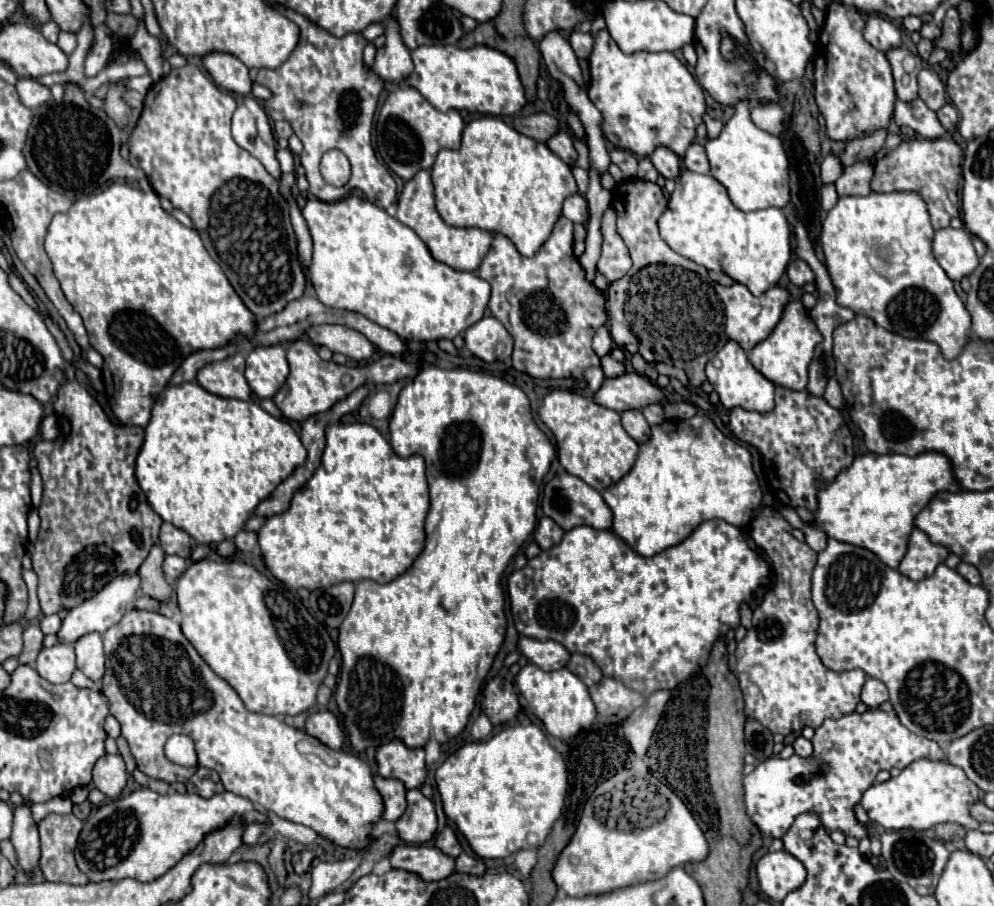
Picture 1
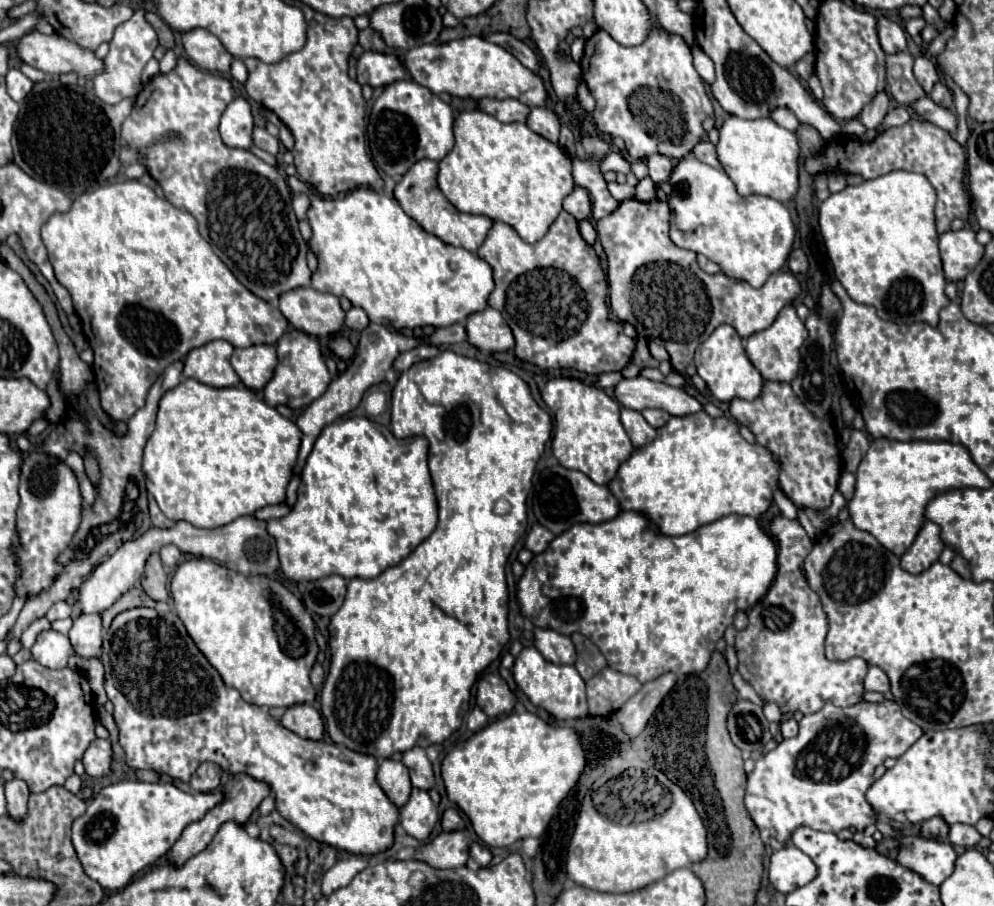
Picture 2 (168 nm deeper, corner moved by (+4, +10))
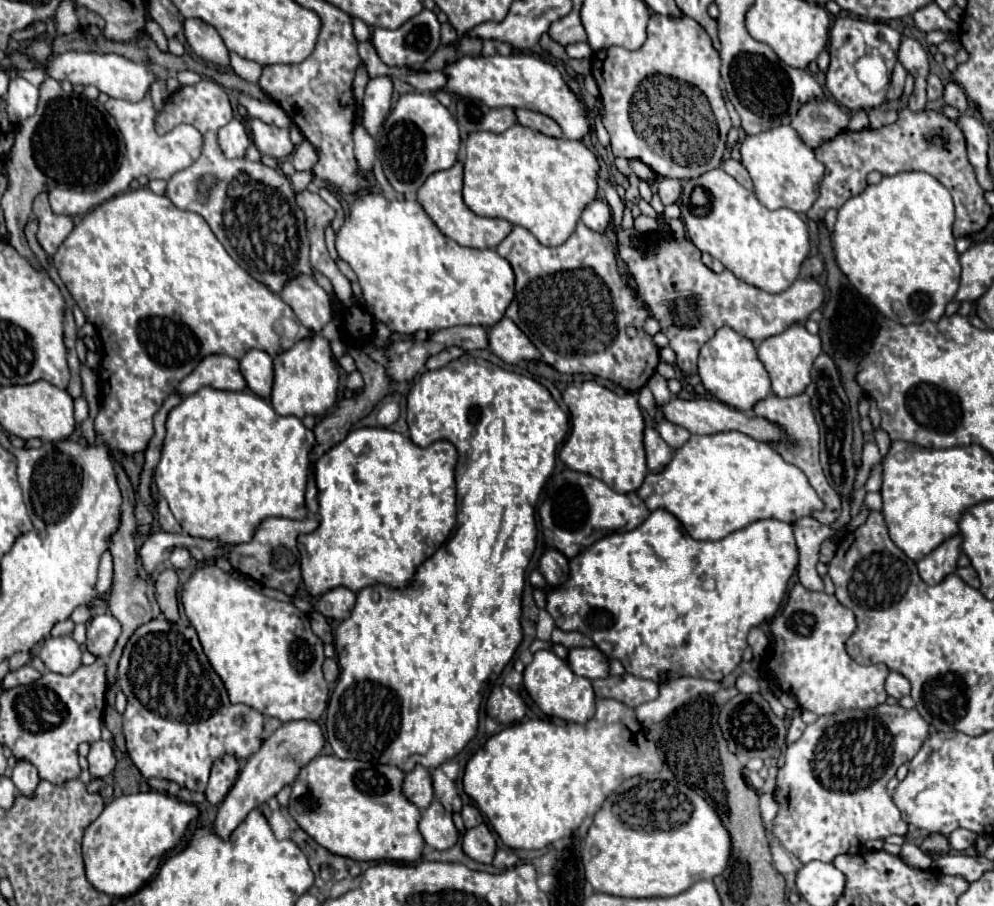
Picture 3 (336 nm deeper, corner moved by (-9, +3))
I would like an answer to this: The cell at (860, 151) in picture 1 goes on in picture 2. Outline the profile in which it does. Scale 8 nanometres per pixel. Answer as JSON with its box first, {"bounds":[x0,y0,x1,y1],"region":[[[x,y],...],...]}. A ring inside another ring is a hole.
{"bounds":[858,92,890,130],"region":[[[880,92],[880,94],[876,94],[876,98],[874,98],[870,104],[864,106],[864,110],[860,112],[858,120],[860,120],[866,128],[874,130],[874,128],[878,128],[878,126],[882,124],[884,116],[888,114],[888,106],[890,106],[888,94],[886,94],[886,92]]]}

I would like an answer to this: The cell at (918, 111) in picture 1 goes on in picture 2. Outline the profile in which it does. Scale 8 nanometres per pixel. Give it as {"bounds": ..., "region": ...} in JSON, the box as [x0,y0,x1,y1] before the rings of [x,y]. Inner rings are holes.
{"bounds":[908,96,956,132],"region":[[[922,96],[920,100],[908,104],[908,108],[926,122],[932,122],[932,124],[948,130],[948,132],[956,130],[956,116],[950,110],[946,110],[946,108],[938,106],[936,102],[932,102],[928,96]]]}

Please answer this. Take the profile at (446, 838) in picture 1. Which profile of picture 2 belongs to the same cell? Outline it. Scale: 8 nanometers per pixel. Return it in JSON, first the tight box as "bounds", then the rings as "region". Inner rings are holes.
{"bounds":[442,808,464,832],"region":[[[448,808],[442,814],[442,830],[444,832],[456,832],[456,830],[462,830],[462,828],[464,828],[464,820],[462,820],[460,812],[456,808]]]}

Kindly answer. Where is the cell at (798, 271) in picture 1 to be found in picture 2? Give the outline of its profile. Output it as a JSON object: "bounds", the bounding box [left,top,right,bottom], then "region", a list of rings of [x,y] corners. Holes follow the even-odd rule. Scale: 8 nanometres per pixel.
{"bounds":[788,250,808,274],"region":[[[792,250],[788,256],[788,268],[794,274],[804,274],[808,270],[808,258],[804,254],[804,250]]]}

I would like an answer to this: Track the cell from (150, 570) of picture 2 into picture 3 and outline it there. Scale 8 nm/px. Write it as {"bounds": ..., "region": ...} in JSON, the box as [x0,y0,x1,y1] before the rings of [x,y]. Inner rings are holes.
{"bounds":[157,569,179,623],"region":[[[165,569],[159,577],[157,577],[157,603],[161,607],[161,613],[165,615],[165,619],[169,623],[177,623],[179,621],[179,605],[177,605],[177,573],[175,569]]]}

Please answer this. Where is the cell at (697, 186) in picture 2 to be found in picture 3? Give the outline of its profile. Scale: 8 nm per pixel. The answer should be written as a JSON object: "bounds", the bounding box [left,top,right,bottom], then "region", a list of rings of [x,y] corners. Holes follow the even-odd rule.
{"bounds":[681,169,809,293],"region":[[[713,169],[709,173],[703,173],[697,179],[681,181],[681,219],[685,223],[687,237],[691,243],[705,253],[711,253],[715,259],[719,259],[725,269],[729,269],[737,279],[759,287],[767,293],[781,293],[787,287],[793,285],[797,279],[797,273],[801,269],[801,263],[809,255],[809,231],[805,221],[791,209],[777,209],[769,211],[765,205],[759,203],[753,191],[747,191],[743,185],[739,185],[731,175],[727,175],[723,169]],[[697,189],[705,191],[705,199],[693,199],[693,193]]]}

